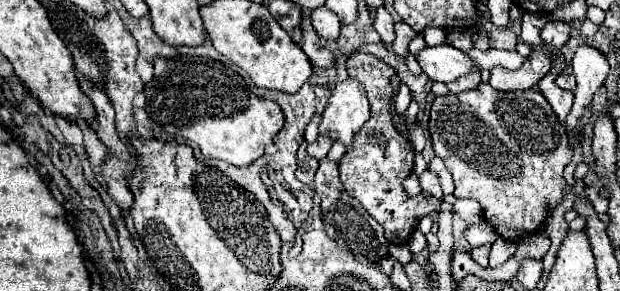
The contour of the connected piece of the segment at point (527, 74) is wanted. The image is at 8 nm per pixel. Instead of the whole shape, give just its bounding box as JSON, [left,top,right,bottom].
[490,48,552,90]

